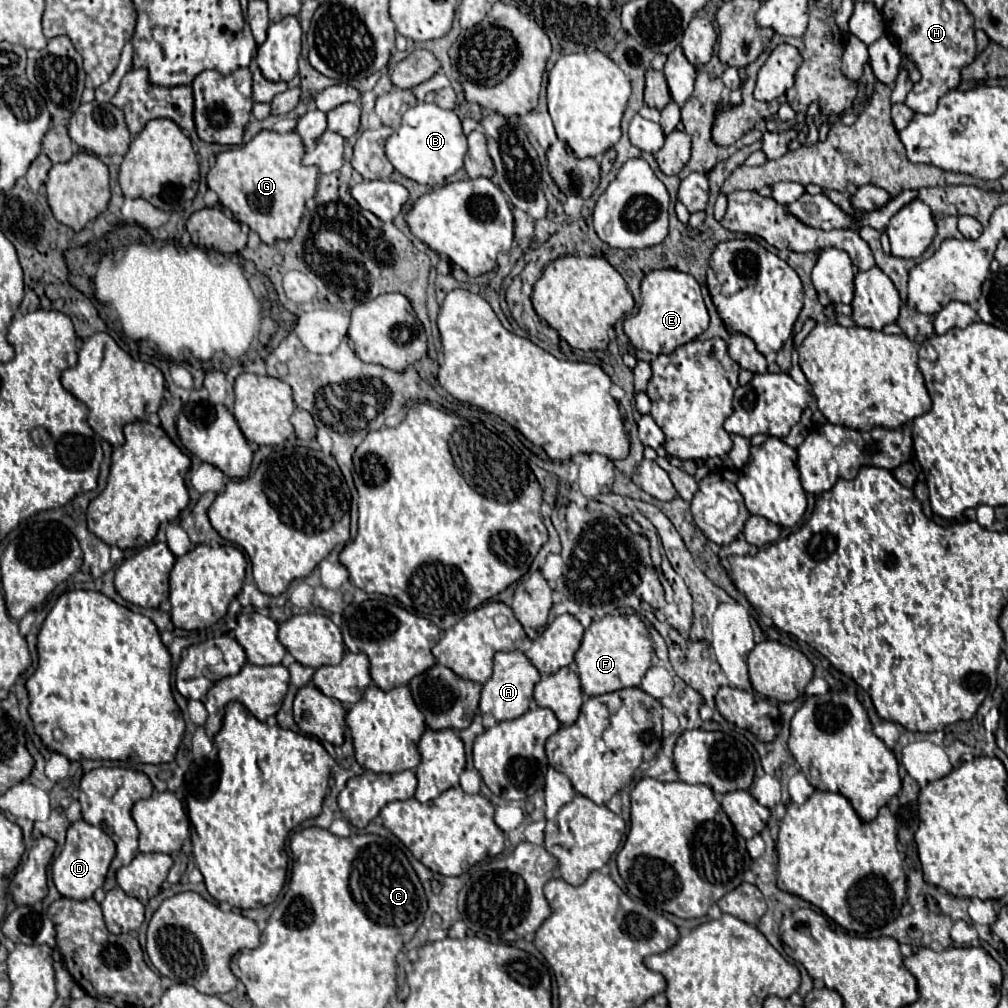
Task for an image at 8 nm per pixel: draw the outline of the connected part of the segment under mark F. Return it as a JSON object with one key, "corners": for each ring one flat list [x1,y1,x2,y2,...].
{"corners":[[605,615,585,629,583,643,575,655,583,693,595,697,625,687,639,687,645,671,651,667,653,641,647,625,637,615]]}

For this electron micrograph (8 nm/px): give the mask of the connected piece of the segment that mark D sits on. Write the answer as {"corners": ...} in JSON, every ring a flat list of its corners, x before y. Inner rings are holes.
{"corners":[[83,819,71,823,67,829,67,841,51,865,51,875,57,891,67,899,77,901,93,897,95,889,103,887,113,857,115,857,115,843,101,827,89,825]]}

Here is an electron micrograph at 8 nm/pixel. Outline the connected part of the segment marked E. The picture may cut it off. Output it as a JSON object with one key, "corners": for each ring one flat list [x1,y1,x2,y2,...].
{"corners":[[677,269,651,271,641,281,641,297,643,303,637,315,625,319,623,323,625,335,639,351,649,351,653,355,673,353,677,347,701,335,709,325,709,313,701,297,701,287,689,273,681,273]]}

